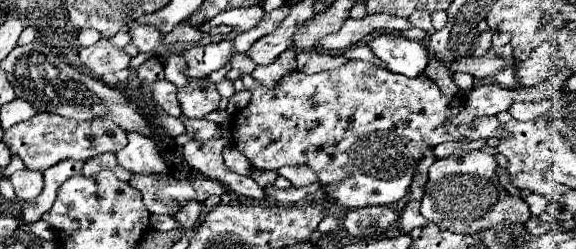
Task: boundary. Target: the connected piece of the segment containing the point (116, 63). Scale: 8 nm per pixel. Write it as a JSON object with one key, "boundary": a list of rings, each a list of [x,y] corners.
{"boundary":[[[104,39],[94,43],[92,47],[80,49],[80,61],[94,77],[102,77],[106,73],[116,73],[120,69],[126,69],[130,59],[132,57],[128,53],[124,53],[120,47],[106,43]]]}

